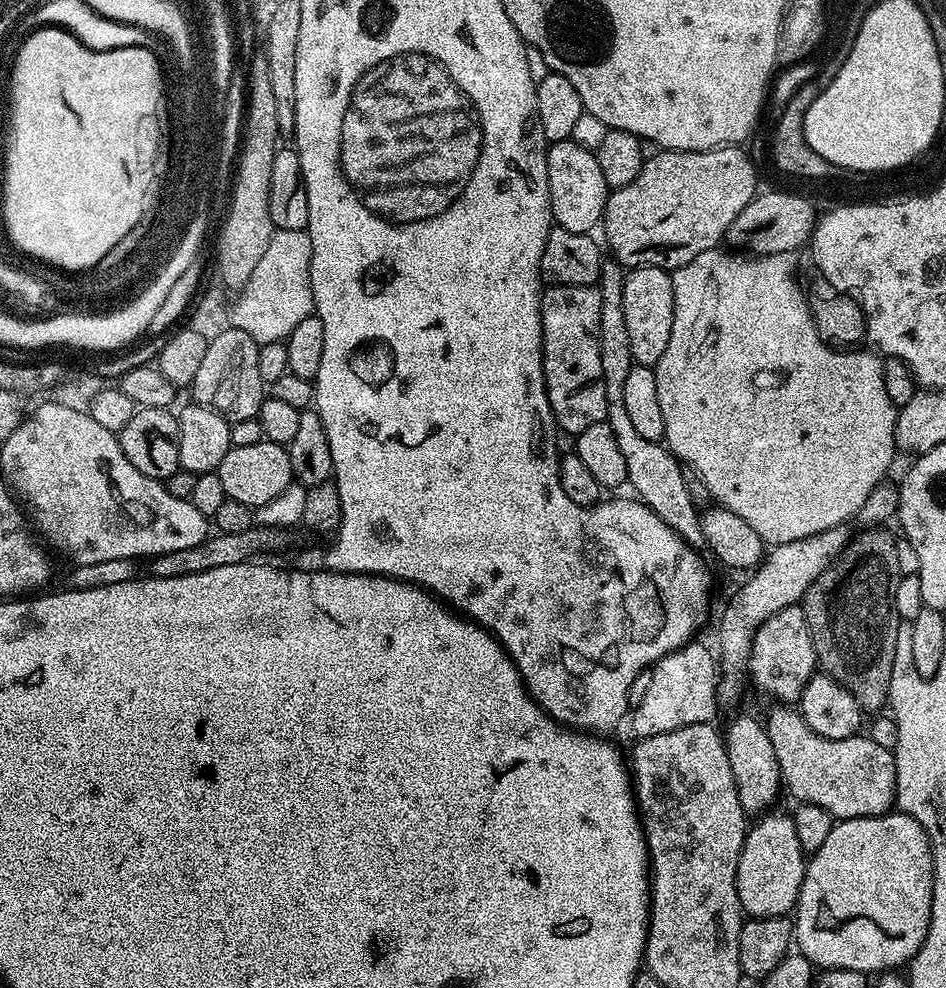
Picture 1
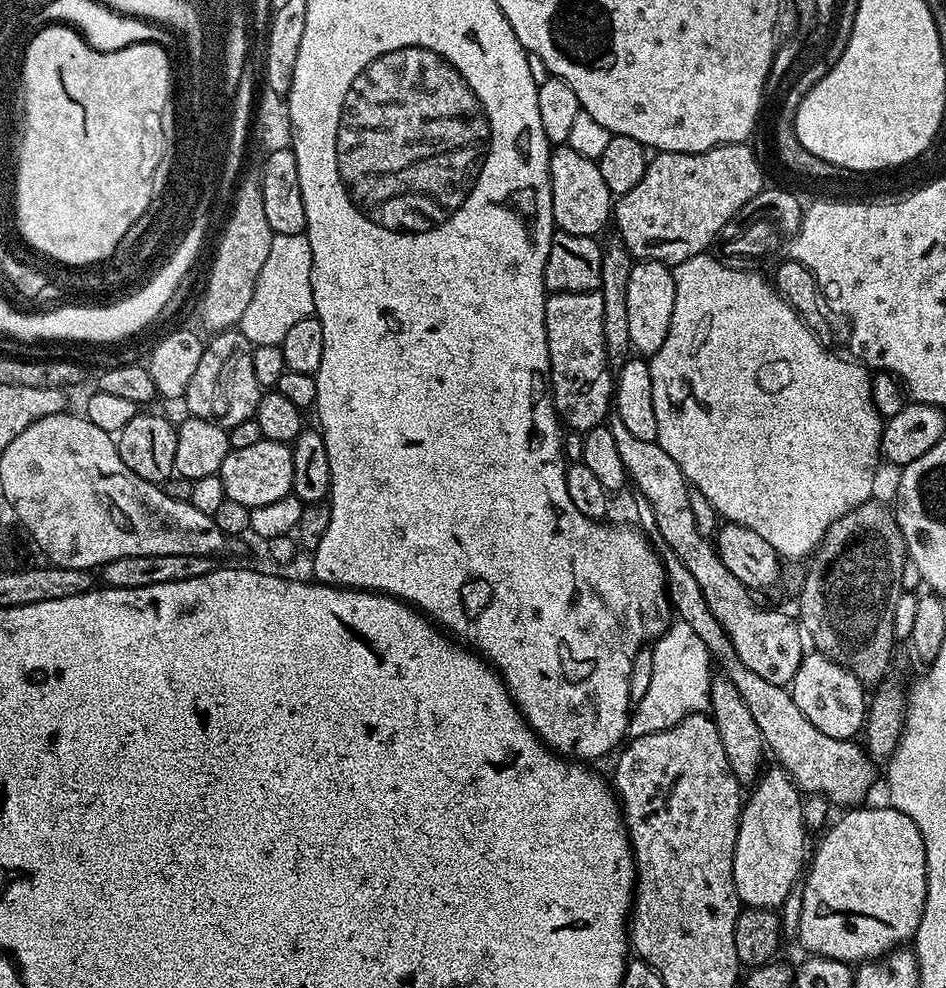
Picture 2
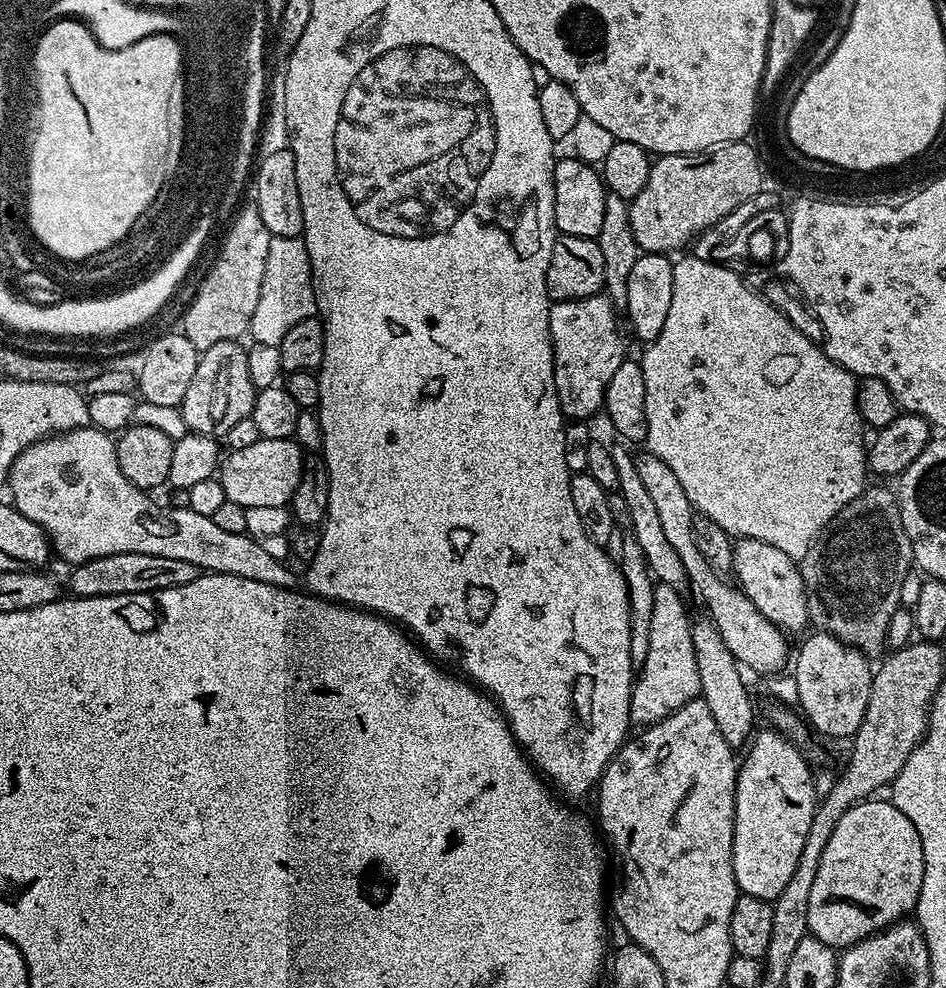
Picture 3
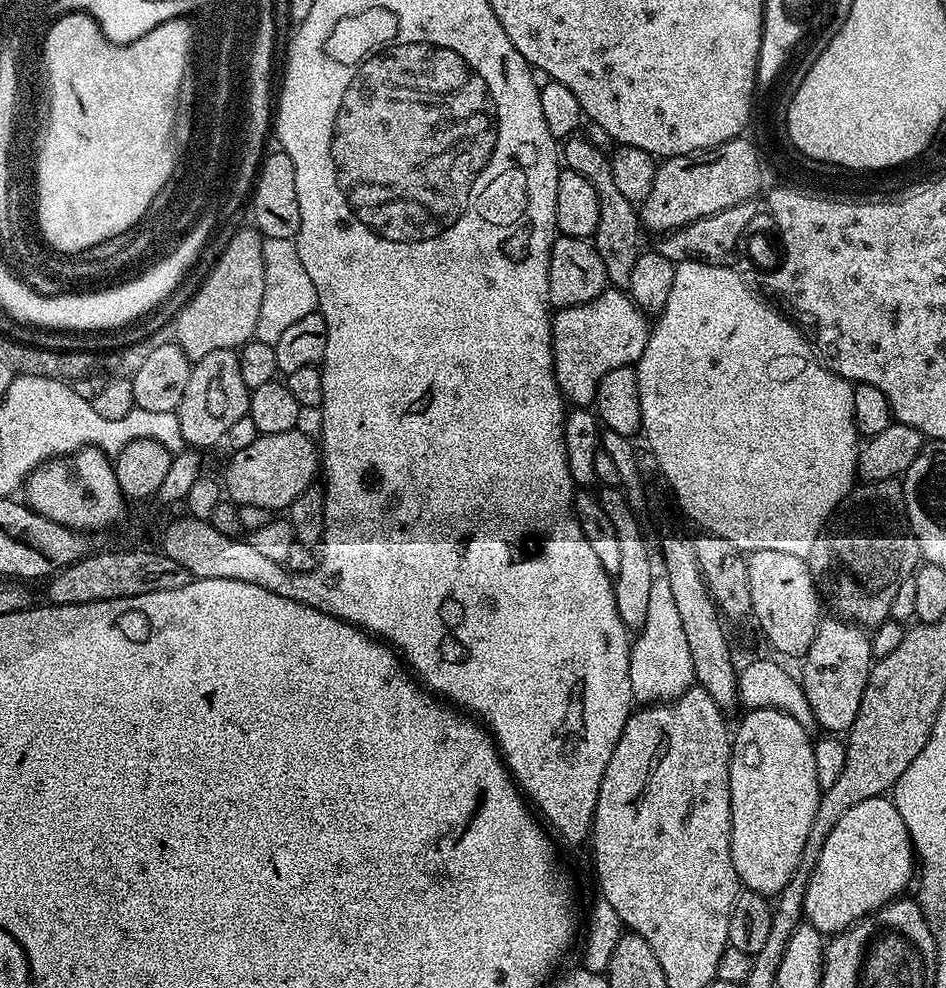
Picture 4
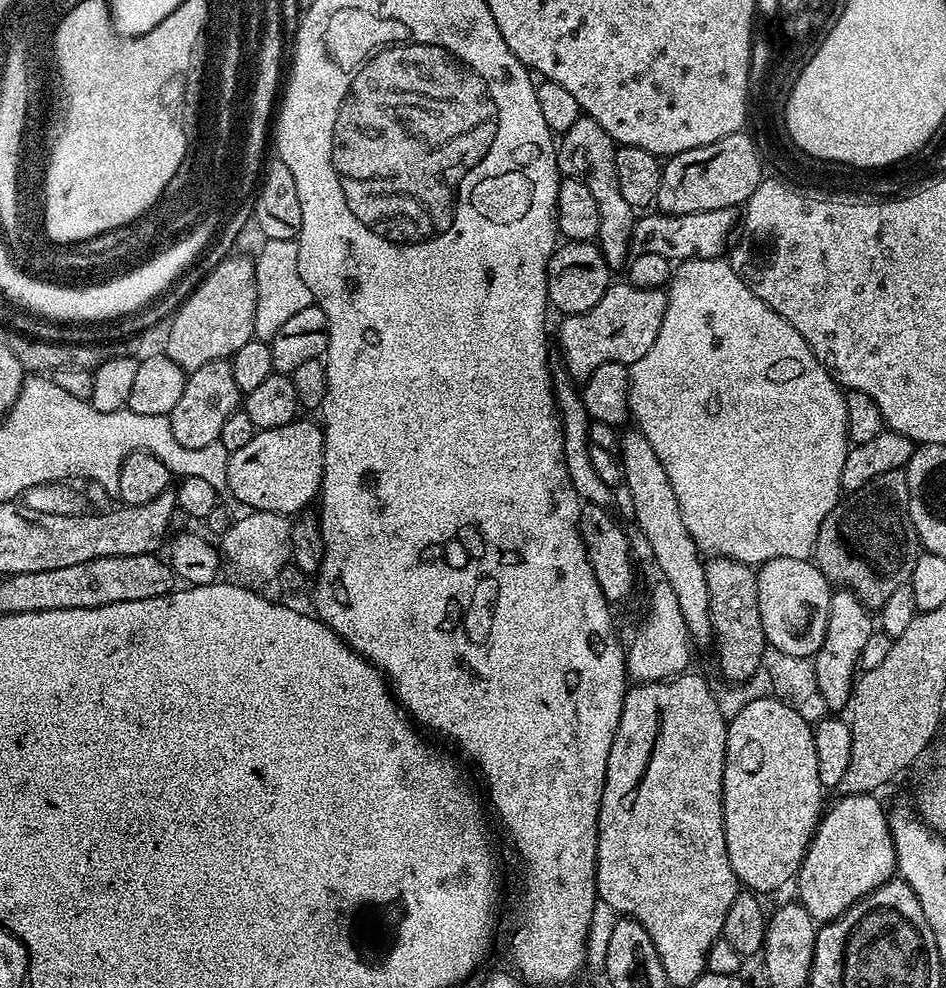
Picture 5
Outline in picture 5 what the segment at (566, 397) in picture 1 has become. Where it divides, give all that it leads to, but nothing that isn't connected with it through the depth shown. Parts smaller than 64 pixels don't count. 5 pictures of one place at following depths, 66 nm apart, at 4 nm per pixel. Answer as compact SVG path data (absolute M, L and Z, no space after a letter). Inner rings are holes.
M613 282L606 294L598 298L598 306L590 306L582 314L564 316L560 324L560 352L572 379L583 382L606 362L625 366L638 362L654 346L667 305L668 293L664 288L635 288L627 282Z

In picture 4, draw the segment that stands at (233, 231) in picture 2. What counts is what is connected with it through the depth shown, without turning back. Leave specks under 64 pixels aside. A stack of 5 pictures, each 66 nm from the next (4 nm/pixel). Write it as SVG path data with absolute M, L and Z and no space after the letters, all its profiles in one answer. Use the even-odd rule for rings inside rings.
M247 227L229 238L192 301L176 316L175 343L193 362L214 354L214 350L238 350L255 337L258 310L262 310L262 290L266 290L265 239L255 227Z

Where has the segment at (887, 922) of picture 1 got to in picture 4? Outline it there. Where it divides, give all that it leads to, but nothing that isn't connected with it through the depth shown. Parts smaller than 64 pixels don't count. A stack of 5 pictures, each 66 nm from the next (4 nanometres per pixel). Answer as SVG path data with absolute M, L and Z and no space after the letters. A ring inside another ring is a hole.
M887 795L866 798L858 802L858 806L850 806L846 814L842 814L838 826L830 830L830 838L822 846L822 854L818 854L818 862L812 871L810 882L806 886L804 914L807 923L820 933L835 934L844 932L850 925L856 924L864 916L876 912L891 900L903 897L908 883L913 883L914 869L918 860L914 855L912 839L906 830L906 822L902 822L902 814L892 805Z

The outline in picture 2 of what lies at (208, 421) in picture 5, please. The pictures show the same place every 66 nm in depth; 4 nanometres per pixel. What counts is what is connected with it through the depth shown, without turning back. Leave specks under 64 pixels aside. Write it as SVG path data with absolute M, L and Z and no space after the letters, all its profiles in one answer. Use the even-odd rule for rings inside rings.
M238 330L215 333L204 346L204 353L198 361L194 375L190 377L190 386L182 404L188 407L188 416L197 416L203 420L212 420L223 428L238 426L256 415L256 407L262 395L258 378L254 378L253 344Z

